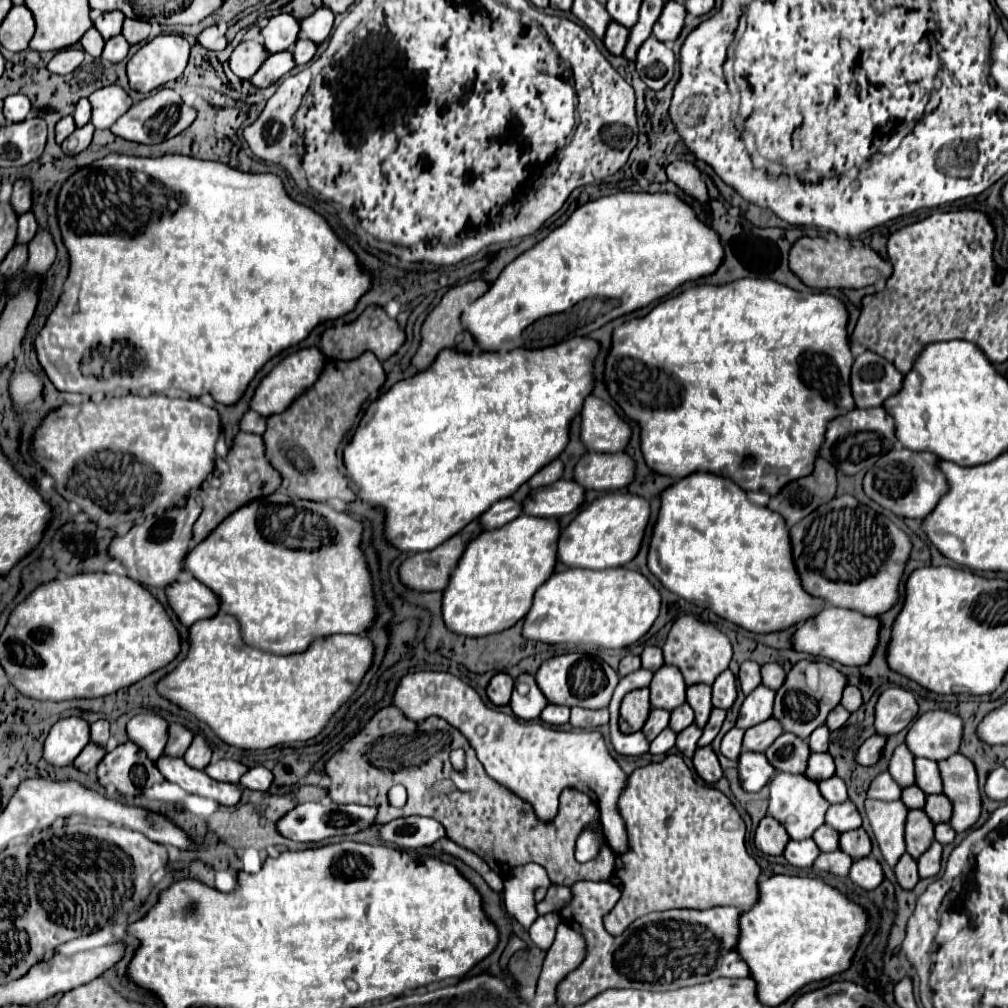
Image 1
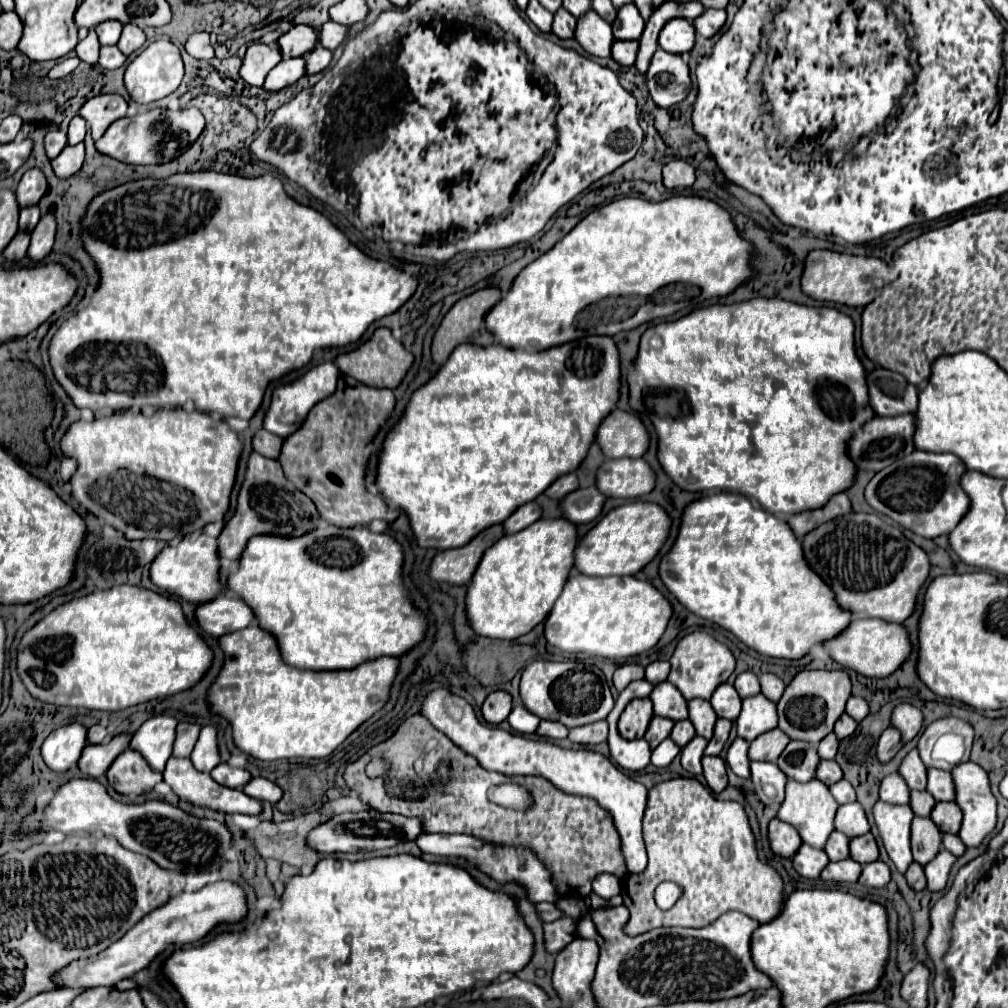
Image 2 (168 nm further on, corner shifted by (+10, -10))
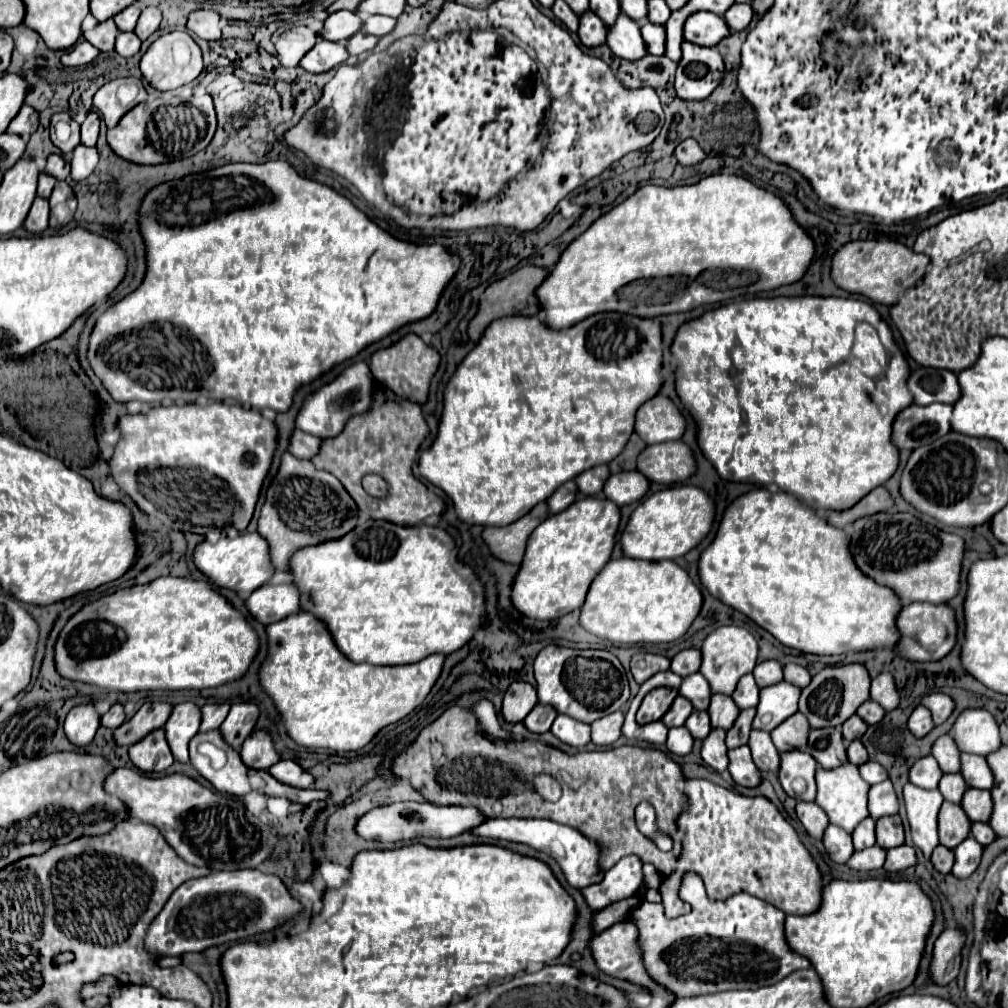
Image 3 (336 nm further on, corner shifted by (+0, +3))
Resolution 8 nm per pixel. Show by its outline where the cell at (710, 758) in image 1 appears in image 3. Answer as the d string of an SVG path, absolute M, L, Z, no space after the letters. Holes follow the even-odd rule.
M747 745L729 751L729 773L733 775L735 783L743 787L759 787L763 781Z

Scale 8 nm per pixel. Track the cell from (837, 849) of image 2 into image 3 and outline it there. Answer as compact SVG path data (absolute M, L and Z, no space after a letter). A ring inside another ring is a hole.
M867 817L853 831L853 845L855 845L855 851L861 851L865 847L873 847L875 843L877 843L877 837L875 837L875 819Z

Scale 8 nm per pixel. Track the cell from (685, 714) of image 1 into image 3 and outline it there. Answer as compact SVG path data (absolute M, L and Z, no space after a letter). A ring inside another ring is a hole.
M693 711L693 715L687 719L685 727L691 731L691 735L695 739L705 739L705 735L709 735L709 731L713 729L709 723L707 711Z

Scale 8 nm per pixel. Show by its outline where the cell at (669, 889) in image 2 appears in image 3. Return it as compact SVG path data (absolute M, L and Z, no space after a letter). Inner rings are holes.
M687 873L681 887L681 899L689 901L693 913L687 913L677 919L669 919L663 913L661 905L643 901L639 909L629 915L629 921L639 927L639 945L643 949L643 963L649 969L649 975L673 991L677 997L697 997L711 995L731 989L759 989L781 981L785 975L791 975L797 969L809 969L809 961L803 955L797 955L785 943L785 913L777 907L749 895L737 893L725 901L711 901L705 893L705 887L699 875Z

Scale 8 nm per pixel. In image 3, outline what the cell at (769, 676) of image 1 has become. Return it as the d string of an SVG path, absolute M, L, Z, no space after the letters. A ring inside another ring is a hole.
M789 663L789 665L783 667L783 671L785 671L785 681L795 683L797 687L807 687L809 685L811 673L807 671L807 667L801 667L797 663Z

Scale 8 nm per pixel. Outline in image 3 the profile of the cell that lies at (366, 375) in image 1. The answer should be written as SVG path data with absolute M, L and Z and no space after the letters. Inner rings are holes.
M377 387L377 399L373 409L365 415L355 415L349 419L345 431L335 439L325 439L321 453L313 457L313 465L317 469L325 469L333 473L349 491L349 495L359 503L359 497L367 497L371 503L371 517L385 519L397 525L417 525L425 521L429 515L441 515L447 509L445 493L439 487L417 477L417 485L413 485L413 465L419 449L425 445L429 437L429 427L423 419L421 407L409 401L401 401L387 387ZM367 473L379 473L389 483L389 497L371 499L363 487L361 479Z

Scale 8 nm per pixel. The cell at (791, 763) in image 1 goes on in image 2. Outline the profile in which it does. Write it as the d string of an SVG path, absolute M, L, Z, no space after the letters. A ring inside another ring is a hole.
M789 742L781 756L775 760L783 774L797 782L809 782L815 778L815 768L819 764L817 746L809 742Z

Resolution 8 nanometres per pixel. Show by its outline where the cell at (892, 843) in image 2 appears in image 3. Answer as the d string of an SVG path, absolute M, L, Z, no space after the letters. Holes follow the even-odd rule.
M907 783L903 789L903 799L907 805L907 817L911 825L911 837L917 849L923 851L925 857L931 857L937 843L937 815L941 803L945 801L941 791L921 789L913 783Z

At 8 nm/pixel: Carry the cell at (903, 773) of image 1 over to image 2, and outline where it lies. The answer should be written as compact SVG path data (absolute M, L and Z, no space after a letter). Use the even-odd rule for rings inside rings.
M911 750L903 758L903 762L901 762L897 772L903 776L905 784L909 784L909 790L925 788L925 772L927 772L927 768L921 764L921 758L919 758L919 754L915 750Z

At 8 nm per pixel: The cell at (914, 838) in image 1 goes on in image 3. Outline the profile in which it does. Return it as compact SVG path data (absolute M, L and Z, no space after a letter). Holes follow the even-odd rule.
M945 801L939 811L939 839L941 845L955 849L961 841L969 837L971 819L965 817L965 811L961 805Z

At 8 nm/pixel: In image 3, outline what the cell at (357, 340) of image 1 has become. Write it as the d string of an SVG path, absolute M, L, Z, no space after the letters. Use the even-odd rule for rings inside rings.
M409 333L393 347L377 351L371 357L371 373L383 387L389 387L397 397L409 399L413 403L425 403L427 391L431 387L431 379L439 369L439 363L441 363L439 353L433 347L429 347L421 337Z

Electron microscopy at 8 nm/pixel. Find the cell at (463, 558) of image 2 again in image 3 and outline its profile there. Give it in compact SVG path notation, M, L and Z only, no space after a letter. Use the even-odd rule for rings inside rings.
M539 503L531 513L521 517L519 521L505 527L487 527L483 531L483 539L491 547L491 553L507 563L521 563L521 555L525 555L525 543L533 529L539 523L549 519L547 503Z

